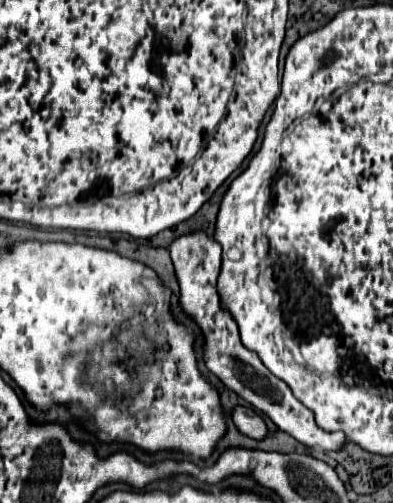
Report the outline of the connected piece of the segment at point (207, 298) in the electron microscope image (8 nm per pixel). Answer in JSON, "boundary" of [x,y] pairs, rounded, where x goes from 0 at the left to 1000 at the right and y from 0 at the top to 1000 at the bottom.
{"boundary":[[[491,461],[455,469],[430,489],[435,517],[445,525],[445,549],[455,561],[455,604],[466,620],[496,636],[496,644],[511,652],[522,684],[517,684],[517,716],[522,728],[603,787],[613,787],[623,799],[634,799],[644,811],[679,823],[720,859],[740,863],[751,875],[761,875],[776,887],[812,887],[817,895],[863,895],[883,875],[868,859],[832,859],[817,847],[807,847],[796,819],[776,811],[735,775],[735,767],[695,748],[659,708],[639,696],[628,696],[613,684],[608,656],[598,636],[583,620],[562,616],[557,608],[557,584],[552,584],[552,549],[562,533],[562,489],[532,473],[522,461]]]}

